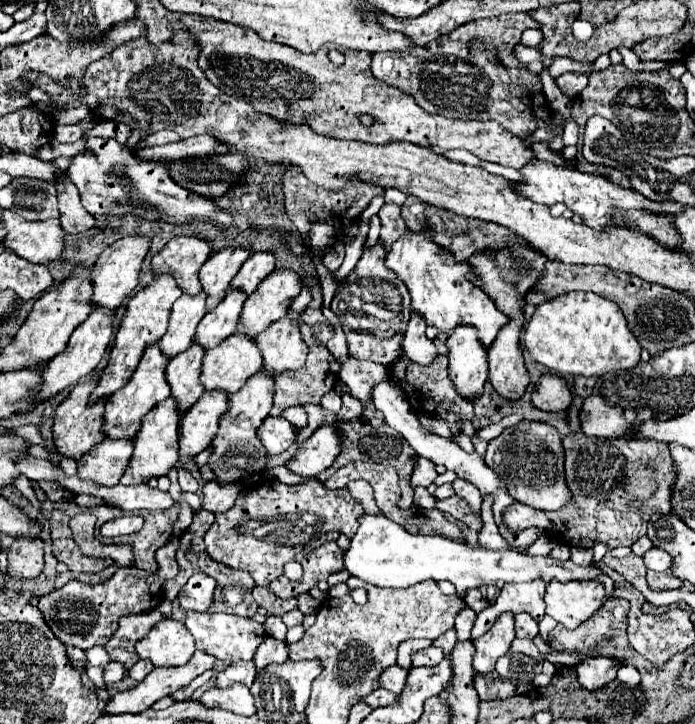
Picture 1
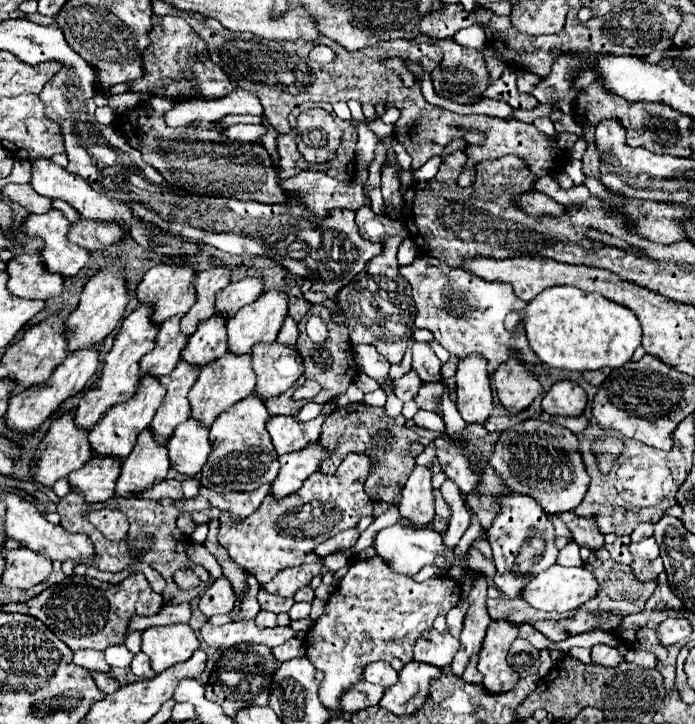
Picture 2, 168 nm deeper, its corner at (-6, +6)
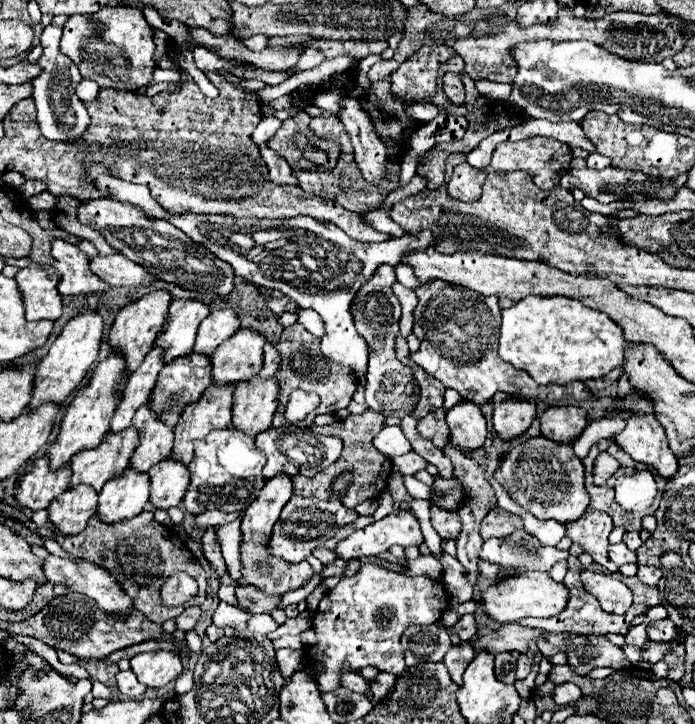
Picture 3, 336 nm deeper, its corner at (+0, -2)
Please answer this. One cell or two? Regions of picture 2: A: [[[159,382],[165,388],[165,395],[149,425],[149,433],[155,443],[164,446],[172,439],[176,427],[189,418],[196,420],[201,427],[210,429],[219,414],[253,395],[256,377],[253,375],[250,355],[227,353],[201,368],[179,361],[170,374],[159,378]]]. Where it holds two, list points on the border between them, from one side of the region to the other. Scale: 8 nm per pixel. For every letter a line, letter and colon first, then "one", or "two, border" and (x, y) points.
A: two, border (200, 368), (186, 396), (190, 407), (189, 417)

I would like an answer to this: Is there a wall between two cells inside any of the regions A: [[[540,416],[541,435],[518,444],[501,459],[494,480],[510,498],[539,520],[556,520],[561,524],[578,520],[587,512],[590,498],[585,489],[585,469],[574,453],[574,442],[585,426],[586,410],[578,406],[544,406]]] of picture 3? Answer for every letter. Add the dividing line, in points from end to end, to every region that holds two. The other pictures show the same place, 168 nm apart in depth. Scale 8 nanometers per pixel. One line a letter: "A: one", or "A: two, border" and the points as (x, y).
A: two, border (540, 435), (559, 442), (570, 443)

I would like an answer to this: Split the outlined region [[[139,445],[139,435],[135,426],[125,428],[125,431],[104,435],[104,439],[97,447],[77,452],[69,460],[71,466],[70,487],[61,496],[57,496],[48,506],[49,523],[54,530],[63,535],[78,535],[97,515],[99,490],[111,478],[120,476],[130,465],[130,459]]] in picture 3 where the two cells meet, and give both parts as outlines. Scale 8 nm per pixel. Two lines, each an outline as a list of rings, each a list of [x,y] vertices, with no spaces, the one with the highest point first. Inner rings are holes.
[[[135,426],[125,428],[125,431],[104,435],[104,439],[97,447],[84,449],[77,452],[69,460],[71,466],[70,487],[77,487],[77,484],[84,484],[92,487],[94,491],[99,491],[108,483],[111,478],[120,476],[130,465],[130,459],[134,455],[135,449],[139,445],[139,435]]]
[[[84,484],[69,487],[48,506],[49,523],[63,535],[78,535],[97,515],[99,491]]]

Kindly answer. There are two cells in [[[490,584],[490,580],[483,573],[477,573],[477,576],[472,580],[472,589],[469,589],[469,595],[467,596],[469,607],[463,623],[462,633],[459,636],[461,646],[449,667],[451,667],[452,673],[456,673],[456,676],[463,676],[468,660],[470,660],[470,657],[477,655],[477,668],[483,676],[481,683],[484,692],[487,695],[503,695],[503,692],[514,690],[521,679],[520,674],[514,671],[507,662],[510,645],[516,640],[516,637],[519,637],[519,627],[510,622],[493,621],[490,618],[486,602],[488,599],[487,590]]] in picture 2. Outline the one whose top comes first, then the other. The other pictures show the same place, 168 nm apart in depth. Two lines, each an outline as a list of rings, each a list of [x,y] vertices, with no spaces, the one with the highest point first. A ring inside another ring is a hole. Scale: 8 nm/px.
[[[477,573],[472,580],[472,589],[469,589],[469,607],[463,623],[462,633],[459,636],[460,649],[454,656],[452,664],[449,665],[452,673],[456,676],[463,676],[468,660],[478,655],[482,641],[486,637],[489,624],[493,621],[490,618],[487,607],[487,590],[491,582],[483,573]]]
[[[492,621],[482,641],[477,668],[483,676],[487,695],[503,695],[516,688],[521,677],[507,662],[510,645],[519,637],[519,627],[510,622]]]

